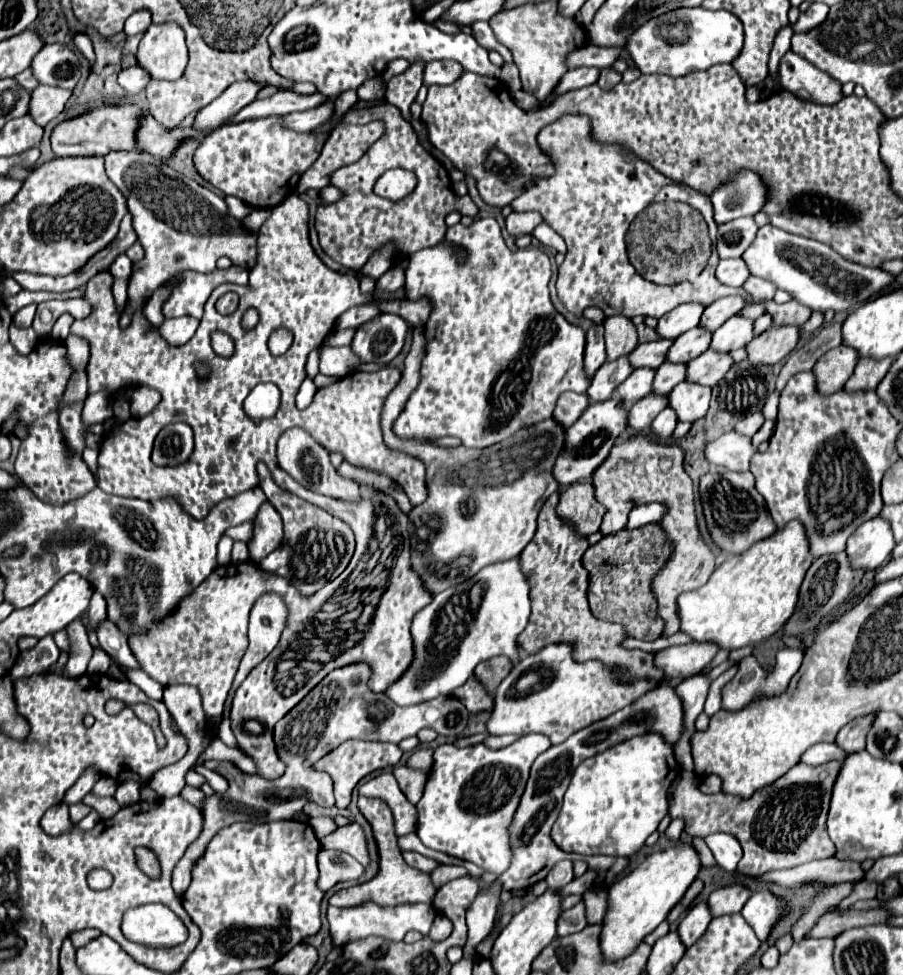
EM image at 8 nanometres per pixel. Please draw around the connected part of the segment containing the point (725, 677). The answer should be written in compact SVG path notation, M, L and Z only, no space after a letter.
M738 664L730 666L724 674L720 674L720 676L710 684L708 700L706 700L706 706L704 706L704 712L706 712L708 716L714 716L714 714L720 710L720 704L722 704L722 688L734 678L736 672L738 672Z

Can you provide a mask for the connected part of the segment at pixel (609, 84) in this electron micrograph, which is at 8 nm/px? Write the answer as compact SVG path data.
M604 68L604 70L600 72L600 78L598 78L596 84L598 84L602 90L612 90L620 80L622 80L622 76L620 76L618 72L614 72L614 70L606 70L606 68Z

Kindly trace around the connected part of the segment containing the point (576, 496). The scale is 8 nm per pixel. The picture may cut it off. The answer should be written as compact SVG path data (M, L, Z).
M576 482L562 490L560 504L556 508L556 514L562 522L572 524L574 532L580 538L588 538L590 534L600 530L600 522L606 508L596 500L594 488L590 482Z

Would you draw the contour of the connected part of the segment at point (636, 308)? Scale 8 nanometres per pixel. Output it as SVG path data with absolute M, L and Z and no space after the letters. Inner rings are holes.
M562 116L538 134L542 150L556 162L556 174L542 178L526 188L512 203L515 212L536 210L566 242L568 254L558 268L558 298L574 316L582 316L586 306L598 306L606 316L652 316L660 318L680 304L696 302L710 306L724 296L742 296L748 306L756 304L744 288L728 288L714 276L718 256L712 254L706 270L694 282L658 286L646 282L628 260L626 232L630 222L652 202L686 202L704 218L712 218L710 200L674 180L662 176L648 162L620 146L602 146L590 138L590 120L586 116ZM616 202L616 204L614 204ZM612 204L612 208L610 208Z

